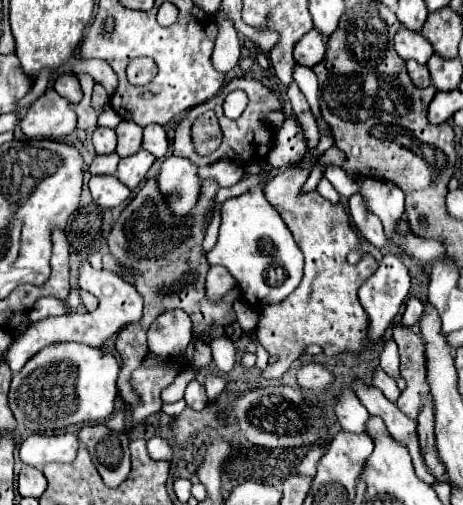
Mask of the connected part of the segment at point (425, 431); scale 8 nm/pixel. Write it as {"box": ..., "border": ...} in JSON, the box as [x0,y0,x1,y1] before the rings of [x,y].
{"box":[417,400,445,480],"border":[[[425,400],[425,406],[417,418],[417,432],[419,432],[419,442],[421,442],[421,452],[425,462],[429,464],[429,470],[443,480],[445,468],[437,456],[437,446],[435,446],[435,436],[433,436],[433,400]]]}

